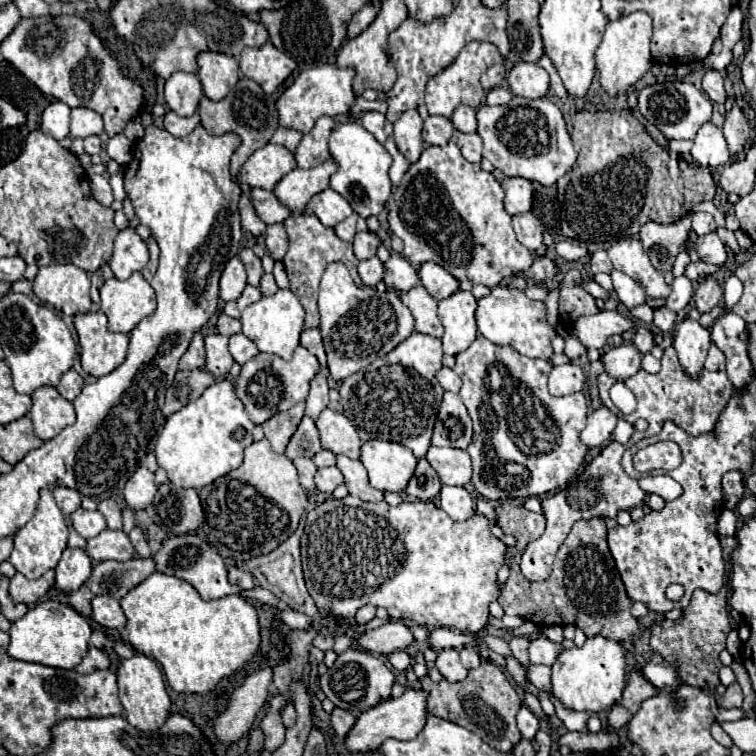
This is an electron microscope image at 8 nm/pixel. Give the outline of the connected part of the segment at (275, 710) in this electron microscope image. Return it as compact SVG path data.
M273 693L271 701L269 701L269 709L265 711L259 729L265 735L265 749L275 751L283 741L285 741L285 727L281 721L281 711L287 705L287 697L281 693Z

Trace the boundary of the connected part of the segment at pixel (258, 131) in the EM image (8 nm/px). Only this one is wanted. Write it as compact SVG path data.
M247 77L239 79L239 83L221 101L211 101L211 99L203 97L201 103L199 103L199 115L201 115L201 125L207 129L207 133L223 135L223 133L233 131L233 133L237 133L241 137L241 147L231 157L231 173L233 173L233 177L237 177L239 167L247 161L247 157L251 153L255 153L257 149L261 149L261 147L265 147L269 143L271 135L279 127L279 113L277 113L275 101L271 99L271 95L267 95L261 89L259 83L255 83L253 79L247 79Z

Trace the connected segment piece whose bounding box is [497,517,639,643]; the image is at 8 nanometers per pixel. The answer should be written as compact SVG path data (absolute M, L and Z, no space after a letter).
M603 519L577 521L557 551L553 571L545 581L529 581L519 569L519 561L511 565L511 577L505 583L499 605L505 615L519 615L525 621L535 623L537 627L551 625L575 625L587 639L603 635L623 643L633 639L639 631L637 619L631 615L633 599L629 599L621 575L615 567L611 551L607 547L607 529Z

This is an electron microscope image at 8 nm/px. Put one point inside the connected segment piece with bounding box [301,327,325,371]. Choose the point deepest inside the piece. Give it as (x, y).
(311, 338)

